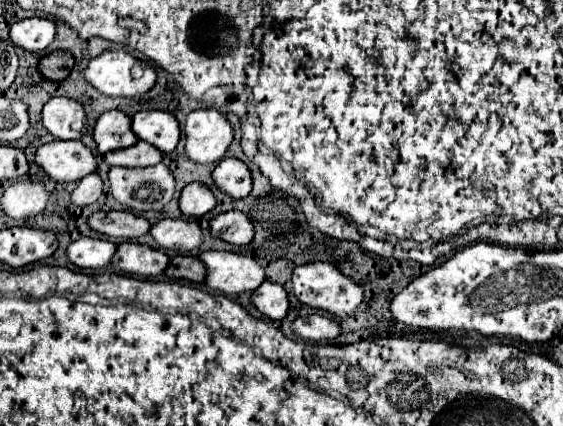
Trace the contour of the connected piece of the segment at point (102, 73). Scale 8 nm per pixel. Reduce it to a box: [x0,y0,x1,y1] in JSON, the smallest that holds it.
[85,50,157,96]

